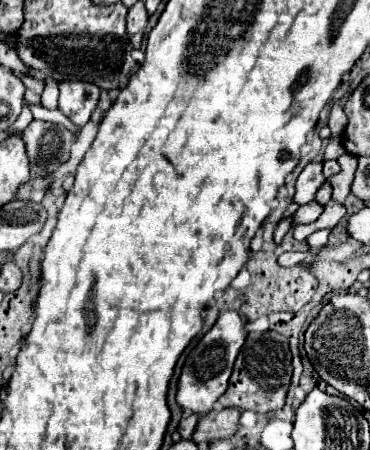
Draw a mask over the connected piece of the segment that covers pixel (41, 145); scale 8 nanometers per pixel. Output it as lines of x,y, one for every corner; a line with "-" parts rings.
32,120
22,136
28,148
32,176
56,172
56,168
68,160
70,146
76,142
76,136
64,126
44,120

